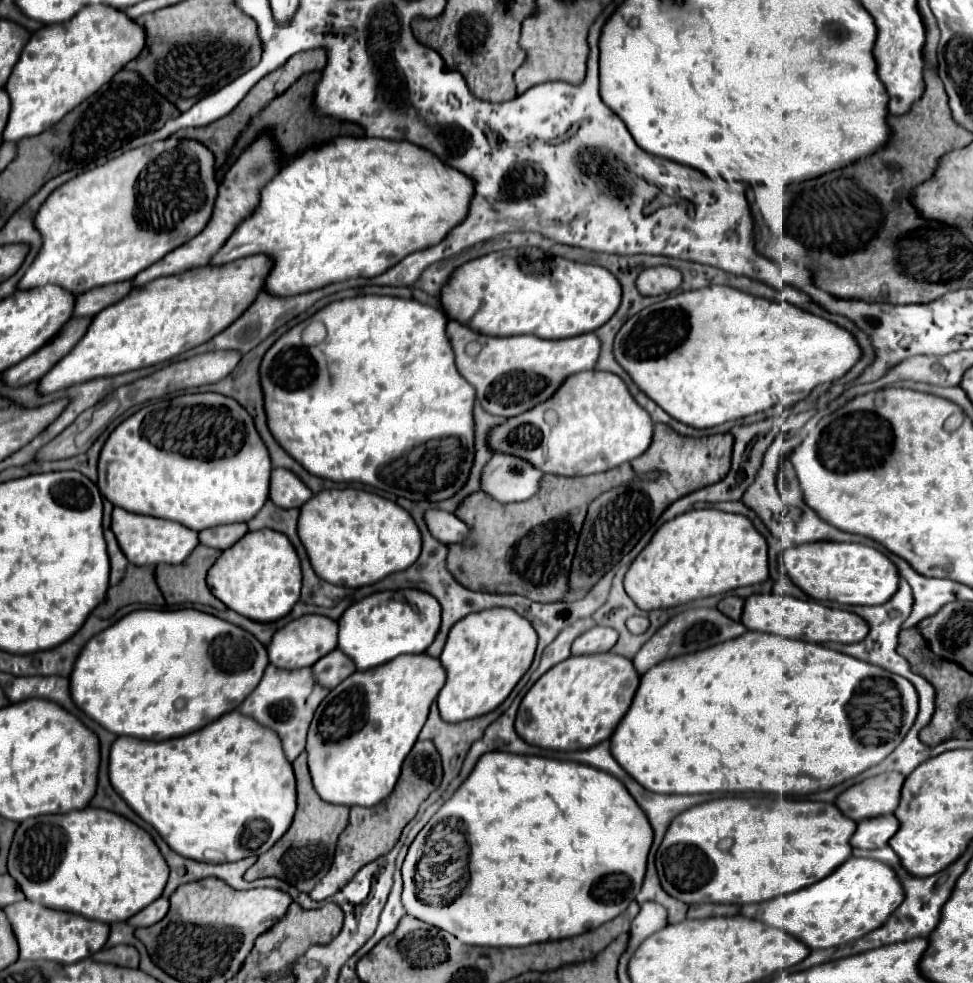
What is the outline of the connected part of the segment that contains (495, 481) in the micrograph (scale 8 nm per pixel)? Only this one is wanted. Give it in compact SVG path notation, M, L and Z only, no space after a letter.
M510 453L494 455L484 467L482 491L502 503L526 501L538 493L542 477L544 473L540 469L534 469L534 465L520 457Z

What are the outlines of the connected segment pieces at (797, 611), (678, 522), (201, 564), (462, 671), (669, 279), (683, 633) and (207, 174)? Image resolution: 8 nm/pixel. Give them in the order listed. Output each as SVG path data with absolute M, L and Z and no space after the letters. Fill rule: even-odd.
M776 593L750 595L744 603L742 623L750 627L750 631L776 633L780 637L812 641L812 643L824 643L824 641L858 643L868 635L866 621L850 611L827 607L817 601L802 601L790 595L776 595Z
M692 509L664 523L654 533L646 549L632 561L624 577L624 589L626 593L630 593L632 601L642 611L652 611L652 609L676 607L680 603L688 603L700 597L726 593L730 589L764 583L766 579L768 579L768 541L756 531L754 523L746 515L726 513L718 509Z
M198 545L196 551L198 553L188 557L184 565L158 565L156 567L158 587L164 593L168 605L202 603L226 611L228 607L222 601L218 601L206 585L206 573L216 563L220 551L204 545ZM202 555L206 555L206 559Z
M506 607L472 613L458 621L450 629L450 637L440 655L446 671L446 685L438 695L440 717L446 723L458 723L494 711L532 665L536 639L530 621Z
M658 265L658 267L650 267L644 269L636 281L638 291L642 295L664 295L664 293L672 293L682 285L682 273L674 267L666 267L666 265Z
M702 607L702 609L688 609L688 611L682 611L676 617L672 617L666 625L662 625L646 641L646 645L642 645L642 649L634 655L632 663L634 663L634 669L638 671L638 675L644 675L650 667L658 665L660 661L702 651L702 649L708 649L712 645L718 645L718 643L730 641L734 637L740 637L744 633L746 633L746 627L742 623L728 619L718 609L706 609L706 607Z
M192 139L156 141L132 149L130 153L124 153L98 169L86 171L58 187L36 213L34 227L42 237L42 247L24 277L18 281L16 289L26 291L44 285L60 285L78 297L88 289L106 283L128 281L202 231L212 215L216 193L218 185L214 179L214 155L202 143Z

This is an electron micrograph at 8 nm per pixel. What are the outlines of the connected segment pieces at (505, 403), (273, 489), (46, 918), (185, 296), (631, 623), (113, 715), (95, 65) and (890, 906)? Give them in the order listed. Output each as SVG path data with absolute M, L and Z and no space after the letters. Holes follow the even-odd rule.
M448 321L446 333L448 333L450 343L454 347L454 353L456 353L456 365L460 369L460 373L466 377L466 381L470 381L470 385L476 389L478 403L488 413L502 415L502 417L516 417L518 413L526 413L526 411L534 409L542 401L550 399L550 395L554 395L556 389L570 375L594 369L596 363L598 363L598 357L600 357L600 347L602 347L596 333L584 333L584 335L576 335L576 337L568 337L568 339L558 339L558 341L548 341L548 339L540 339L540 337L534 337L534 335L488 337L488 335L482 335L478 331L468 329L466 325L462 325L458 321ZM472 341L480 343L480 351L476 355L468 353L468 345Z
M274 469L270 479L270 499L284 509L302 507L314 495L298 475L288 469Z
M20 901L14 905L8 905L4 909L14 937L18 941L20 959L22 961L54 961L54 963L78 963L86 957L92 957L102 949L102 945L108 939L108 925L98 921L88 921L74 913L54 911L46 909L32 901Z
M254 255L220 267L198 267L132 289L122 301L98 313L86 335L40 381L38 393L50 395L98 377L152 367L198 347L238 319L264 287L270 261Z
M630 617L628 621L626 621L626 625L628 625L628 629L632 631L632 633L644 633L646 629L648 629L648 619L646 617Z
M140 609L100 631L84 645L70 675L70 695L78 709L114 735L164 741L198 731L232 711L260 683L266 665L266 647L254 635L232 623L196 609Z
M90 5L70 21L40 27L26 43L20 61L14 65L6 83L10 97L10 117L4 141L34 137L58 123L66 113L94 95L144 47L144 29L122 11L106 5Z
M850 857L822 881L770 901L744 905L740 915L764 921L800 939L808 949L828 949L864 937L882 927L890 913L902 903L904 891L896 873L874 859Z

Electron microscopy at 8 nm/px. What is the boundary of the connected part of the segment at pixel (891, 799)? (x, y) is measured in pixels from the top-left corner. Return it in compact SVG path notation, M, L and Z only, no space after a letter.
M882 773L846 789L834 805L856 823L868 817L890 815L898 807L902 783L904 777L900 773Z

